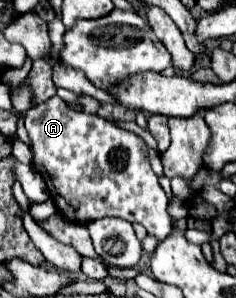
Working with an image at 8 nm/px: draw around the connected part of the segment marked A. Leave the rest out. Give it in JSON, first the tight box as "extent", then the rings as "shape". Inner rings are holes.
{"extent":[26,96,174,240],"shape":[[[58,96],[26,112],[26,132],[32,142],[34,168],[46,180],[58,212],[68,222],[88,224],[96,218],[116,216],[142,224],[156,240],[166,240],[174,218],[168,212],[168,196],[150,166],[148,146],[140,136],[100,116],[76,112]]]}

